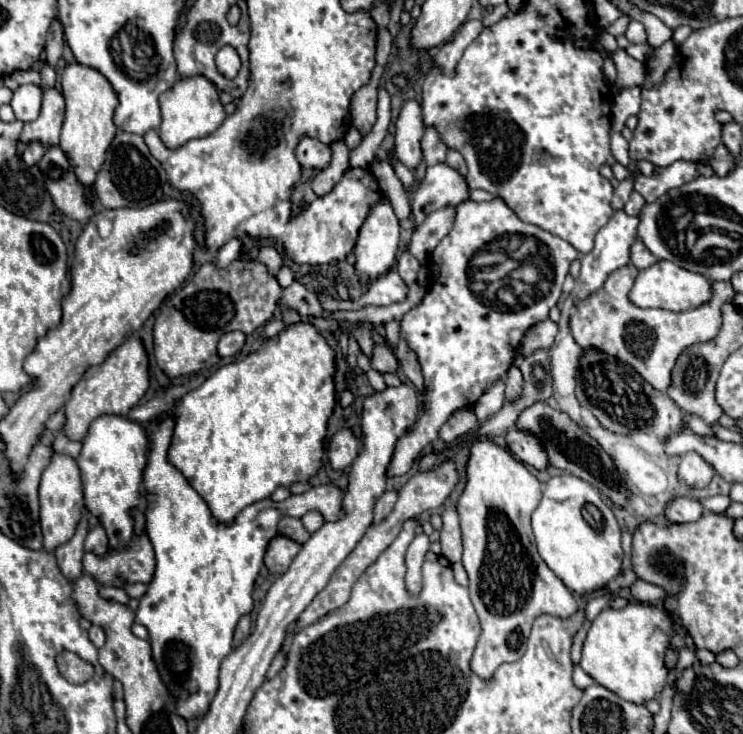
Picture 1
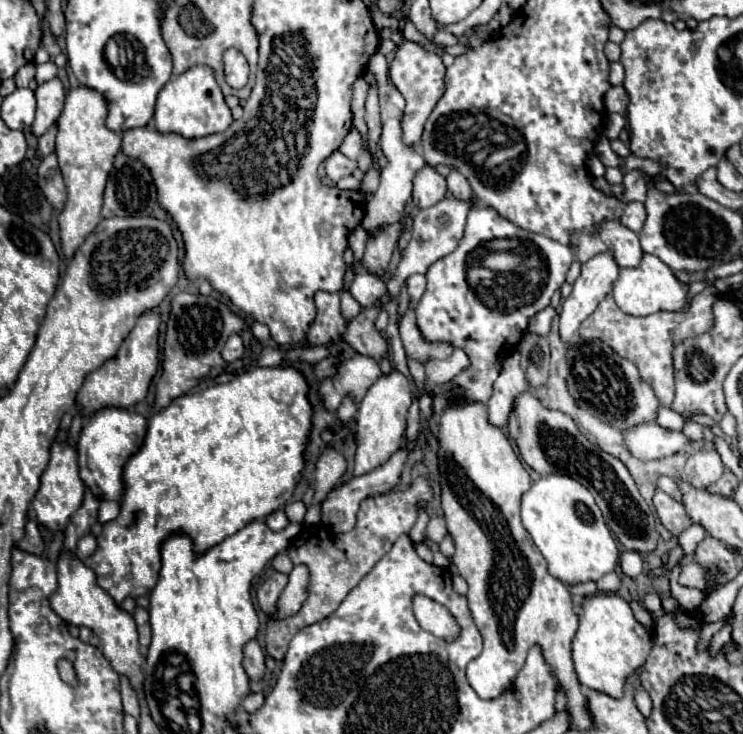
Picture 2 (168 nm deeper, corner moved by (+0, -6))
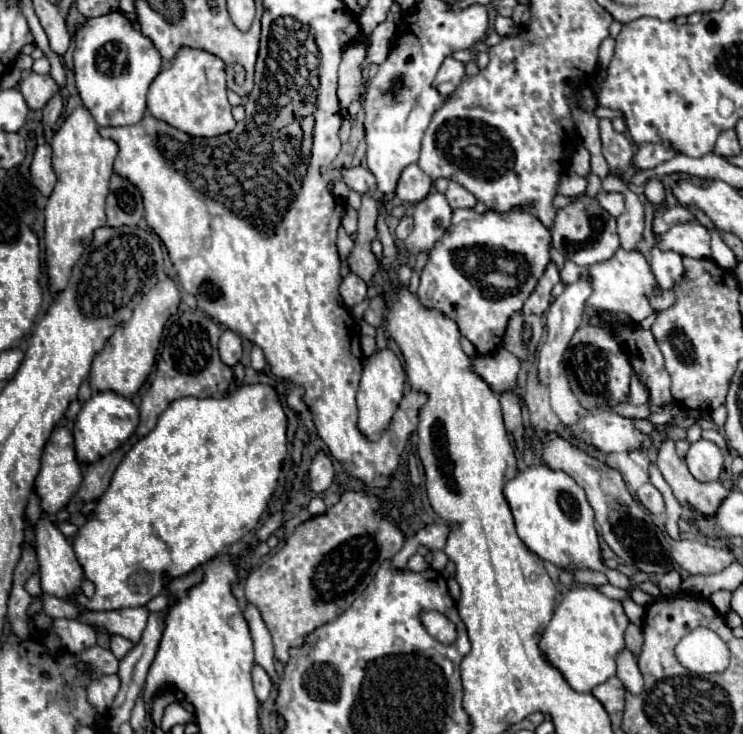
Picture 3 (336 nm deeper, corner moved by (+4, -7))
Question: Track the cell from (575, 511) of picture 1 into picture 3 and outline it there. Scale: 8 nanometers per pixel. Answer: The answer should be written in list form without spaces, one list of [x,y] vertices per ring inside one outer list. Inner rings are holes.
[[[530,466],[518,472],[514,480],[504,486],[504,496],[516,520],[520,540],[542,560],[548,560],[568,570],[604,570],[598,532],[594,528],[594,512],[586,500],[584,490],[566,472],[550,470],[548,466]]]

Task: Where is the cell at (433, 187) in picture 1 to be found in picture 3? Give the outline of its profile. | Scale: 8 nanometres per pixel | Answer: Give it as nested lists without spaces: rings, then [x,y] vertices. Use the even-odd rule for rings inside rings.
[[[410,164],[408,168],[404,168],[404,172],[402,172],[400,180],[398,180],[396,196],[402,202],[418,204],[420,200],[424,200],[428,196],[430,188],[432,188],[430,176],[426,176],[426,172],[422,172],[418,168],[418,164]]]

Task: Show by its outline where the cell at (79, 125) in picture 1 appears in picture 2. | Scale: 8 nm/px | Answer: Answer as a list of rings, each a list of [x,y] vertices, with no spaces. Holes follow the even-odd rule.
[[[88,87],[70,89],[66,95],[64,111],[58,119],[56,135],[56,155],[66,183],[68,199],[64,209],[58,215],[60,227],[60,245],[66,259],[74,257],[74,251],[84,243],[84,239],[96,229],[102,221],[102,195],[108,181],[108,175],[114,165],[114,157],[120,151],[122,137],[116,131],[106,127],[106,99]]]

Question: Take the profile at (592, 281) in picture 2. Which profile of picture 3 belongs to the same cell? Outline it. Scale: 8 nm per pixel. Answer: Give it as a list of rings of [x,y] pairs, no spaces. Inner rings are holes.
[[[580,276],[576,284],[566,286],[566,290],[552,302],[552,306],[546,312],[546,326],[548,326],[548,338],[544,346],[540,348],[538,354],[538,372],[542,382],[552,382],[556,376],[560,376],[560,366],[562,366],[562,356],[566,352],[568,342],[572,340],[574,332],[582,326],[584,314],[586,314],[586,300],[590,298],[590,280],[586,276]]]

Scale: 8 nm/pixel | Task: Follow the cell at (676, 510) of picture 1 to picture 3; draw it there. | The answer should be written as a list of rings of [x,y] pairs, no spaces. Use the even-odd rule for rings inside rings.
[[[650,482],[648,484],[644,484],[644,486],[640,486],[638,490],[636,490],[636,494],[638,494],[638,498],[640,498],[640,502],[652,512],[652,514],[662,514],[664,512],[664,498],[662,498],[662,494],[660,494],[660,490],[656,488],[656,486],[652,486]]]

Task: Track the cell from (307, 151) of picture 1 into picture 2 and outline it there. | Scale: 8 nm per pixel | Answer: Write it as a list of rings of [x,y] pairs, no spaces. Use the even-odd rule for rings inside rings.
[[[340,151],[332,153],[332,155],[326,159],[326,173],[328,173],[328,177],[330,177],[334,183],[336,183],[338,179],[346,177],[346,175],[352,175],[356,167],[358,167],[358,163],[352,161],[352,159],[348,159],[348,157],[344,157]]]

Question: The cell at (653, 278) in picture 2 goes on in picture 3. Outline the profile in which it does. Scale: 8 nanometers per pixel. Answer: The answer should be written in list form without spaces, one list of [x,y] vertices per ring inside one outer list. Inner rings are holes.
[[[618,248],[614,258],[610,258],[608,262],[602,262],[602,264],[594,264],[586,274],[590,276],[592,288],[594,288],[592,296],[586,302],[588,308],[624,312],[634,322],[642,322],[646,316],[650,316],[652,314],[650,300],[656,296],[662,296],[662,290],[658,288],[658,284],[654,280],[650,264],[646,262],[644,254],[640,254],[638,250],[626,252],[624,248]]]

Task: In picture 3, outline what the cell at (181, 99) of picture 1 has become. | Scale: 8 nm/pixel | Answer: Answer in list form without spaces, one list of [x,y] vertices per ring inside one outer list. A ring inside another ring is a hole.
[[[182,48],[170,68],[166,66],[150,84],[148,112],[190,136],[220,136],[230,132],[236,122],[226,100],[226,74],[224,62],[214,54],[196,48]]]

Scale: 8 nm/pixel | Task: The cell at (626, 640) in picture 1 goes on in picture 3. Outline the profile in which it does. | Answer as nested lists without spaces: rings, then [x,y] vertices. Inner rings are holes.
[[[572,586],[556,606],[540,648],[576,692],[590,692],[616,676],[616,656],[624,648],[624,632],[630,620],[618,600],[598,592],[594,586]]]

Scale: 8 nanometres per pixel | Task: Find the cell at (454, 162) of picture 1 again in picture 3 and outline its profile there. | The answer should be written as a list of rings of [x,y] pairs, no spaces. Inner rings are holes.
[[[458,182],[448,184],[446,198],[452,208],[472,208],[476,204],[476,198],[466,188],[462,188],[462,184],[458,184]]]

